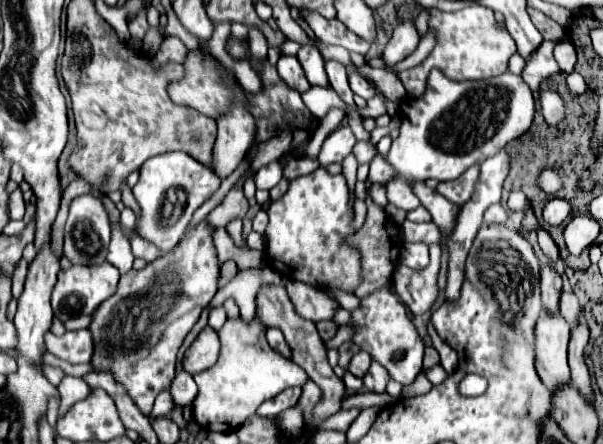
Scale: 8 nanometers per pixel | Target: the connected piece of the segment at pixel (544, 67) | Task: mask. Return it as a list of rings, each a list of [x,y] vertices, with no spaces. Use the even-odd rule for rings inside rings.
[[[564,32],[564,36],[560,40],[542,40],[542,44],[534,50],[534,54],[530,54],[530,58],[526,60],[526,66],[522,70],[522,78],[524,82],[530,86],[532,92],[538,92],[540,88],[540,82],[556,72],[560,72],[554,56],[552,56],[552,50],[558,42],[570,42],[570,36],[568,32]]]

